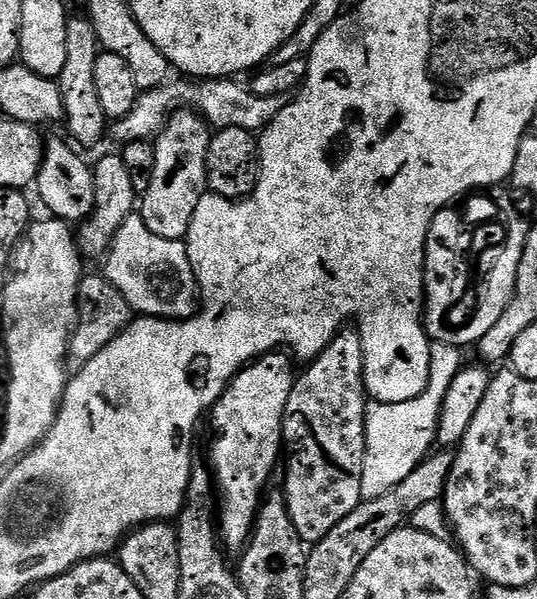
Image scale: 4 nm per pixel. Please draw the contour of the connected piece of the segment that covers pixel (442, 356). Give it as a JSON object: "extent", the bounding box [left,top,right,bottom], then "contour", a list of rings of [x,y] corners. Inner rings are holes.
{"extent":[362,342,464,500],"contour":[[[448,342],[431,343],[430,377],[424,394],[412,398],[408,402],[367,403],[366,405],[366,457],[364,458],[364,474],[362,475],[362,495],[367,500],[380,498],[380,494],[388,494],[408,474],[415,472],[431,455],[438,439],[438,419],[444,402],[444,394],[448,394],[448,386],[452,386],[452,378],[464,367],[463,353]]]}

